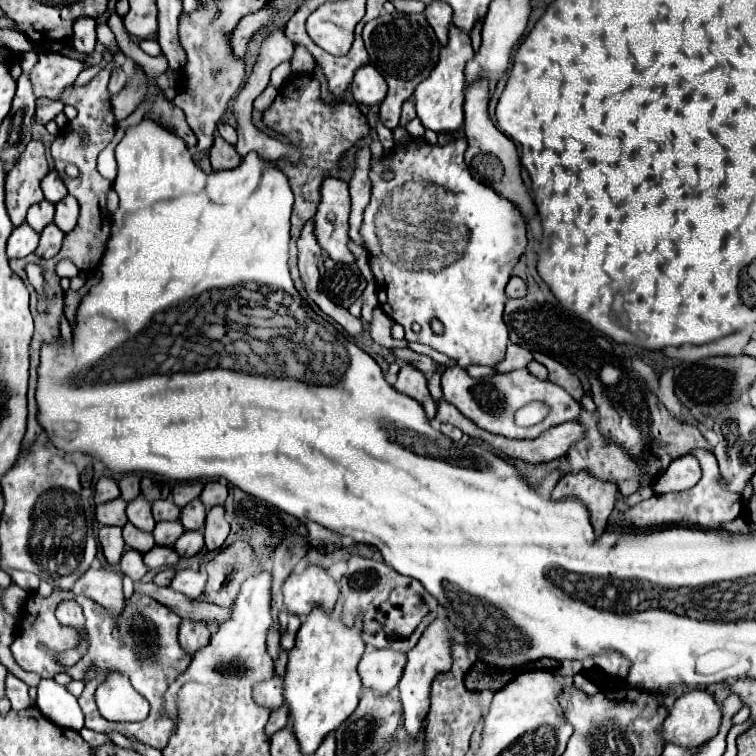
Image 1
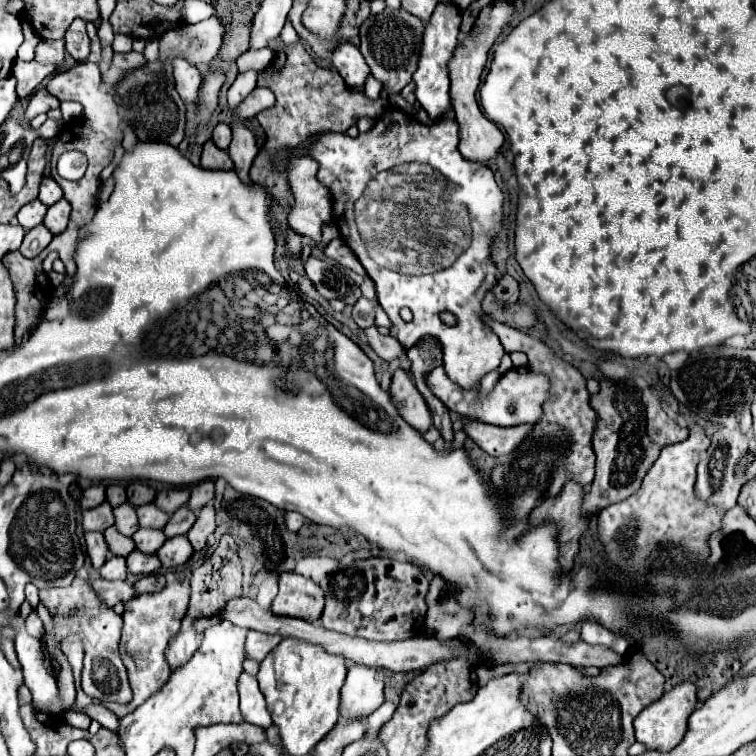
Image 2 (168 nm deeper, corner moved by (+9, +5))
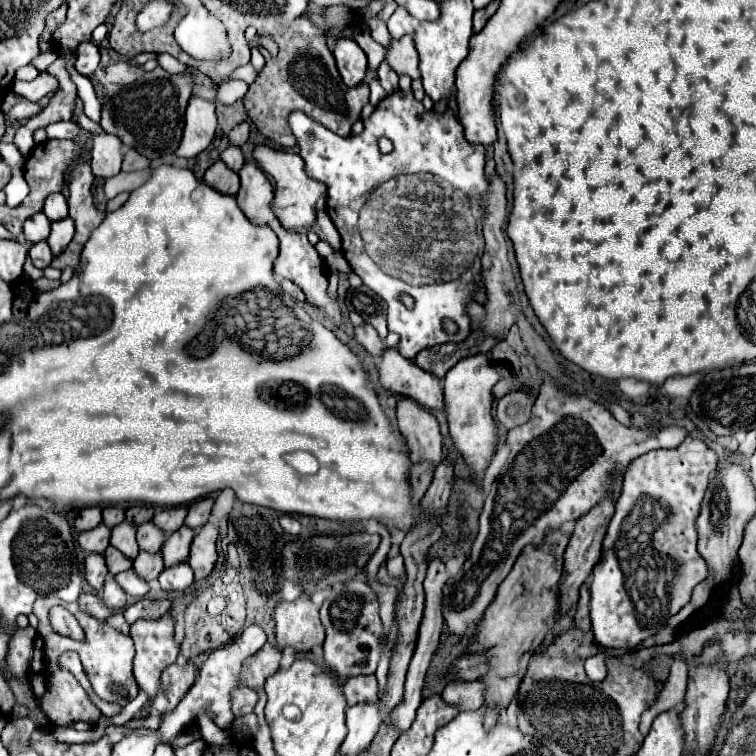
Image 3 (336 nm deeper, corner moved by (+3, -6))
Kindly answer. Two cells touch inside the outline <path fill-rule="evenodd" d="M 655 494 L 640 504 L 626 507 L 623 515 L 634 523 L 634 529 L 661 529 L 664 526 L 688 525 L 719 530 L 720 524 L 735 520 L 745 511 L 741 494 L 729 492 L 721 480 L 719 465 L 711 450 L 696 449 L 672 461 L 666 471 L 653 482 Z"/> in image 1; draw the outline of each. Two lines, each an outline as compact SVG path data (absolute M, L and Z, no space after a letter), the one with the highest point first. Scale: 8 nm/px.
M696 449L691 455L700 463L701 478L694 487L681 492L654 494L640 504L626 507L623 515L634 523L634 529L661 529L664 526L688 525L702 529L719 530L720 524L735 520L745 511L746 502L741 494L729 492L721 480L719 465L711 450Z
M691 454L672 461L666 471L653 482L655 494L681 492L694 487L701 478L700 463Z

